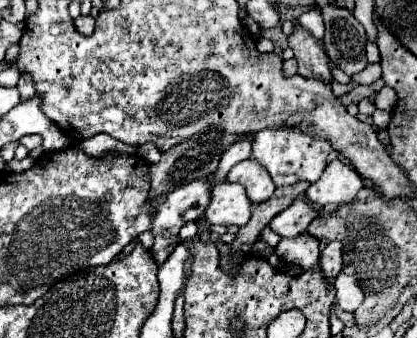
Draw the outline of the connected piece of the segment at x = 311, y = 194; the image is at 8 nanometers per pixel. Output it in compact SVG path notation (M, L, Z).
M335 159L325 167L321 179L309 185L305 195L317 207L337 207L353 201L361 187L363 179L353 171L353 167Z

